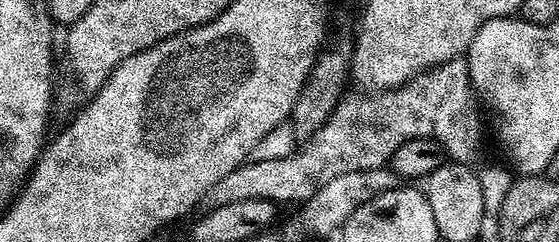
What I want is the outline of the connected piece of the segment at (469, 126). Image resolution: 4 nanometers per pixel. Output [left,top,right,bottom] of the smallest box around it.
[201,56,483,207]

